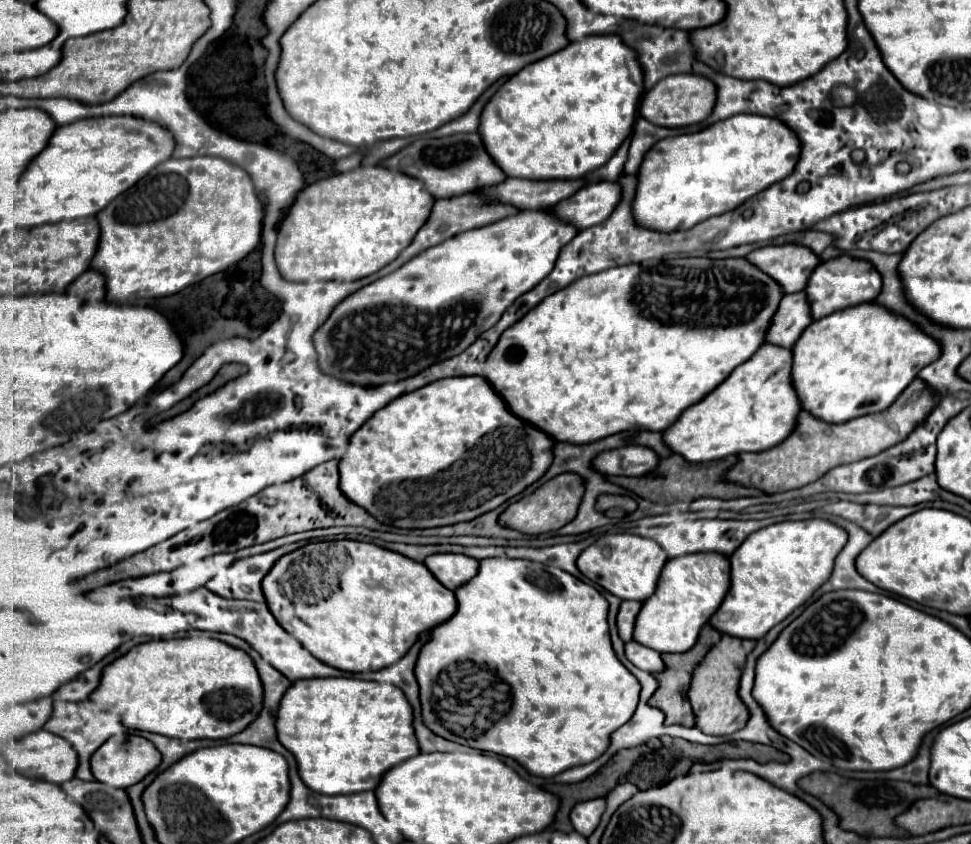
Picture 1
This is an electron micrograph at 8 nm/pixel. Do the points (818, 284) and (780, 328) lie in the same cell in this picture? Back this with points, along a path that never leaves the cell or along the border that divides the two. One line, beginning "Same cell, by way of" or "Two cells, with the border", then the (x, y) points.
Two cells, with the border (805, 290), (807, 292), (807, 297), (809, 298), (809, 305), (811, 306), (811, 313), (814, 320)

